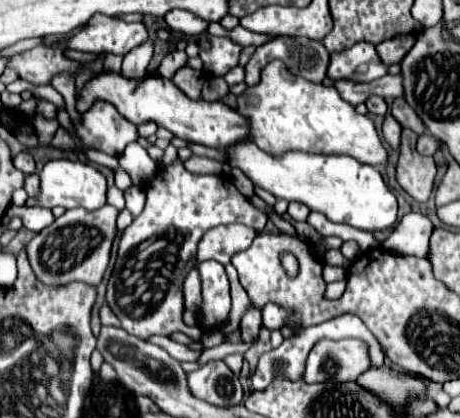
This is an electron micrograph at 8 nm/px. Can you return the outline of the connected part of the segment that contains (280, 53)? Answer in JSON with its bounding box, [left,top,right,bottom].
[245,36,329,86]

